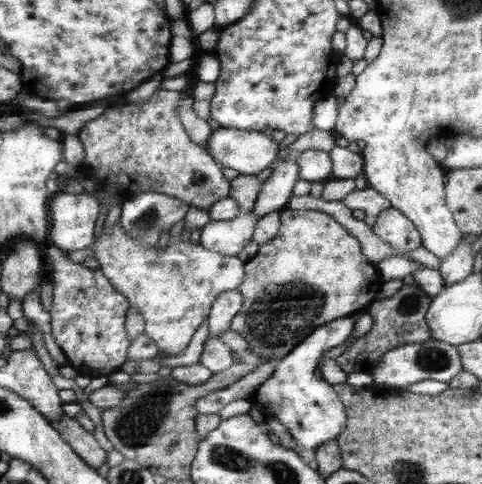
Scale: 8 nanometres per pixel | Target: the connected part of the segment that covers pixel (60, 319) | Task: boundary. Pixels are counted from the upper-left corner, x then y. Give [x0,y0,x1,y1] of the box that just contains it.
[43,245,131,378]

